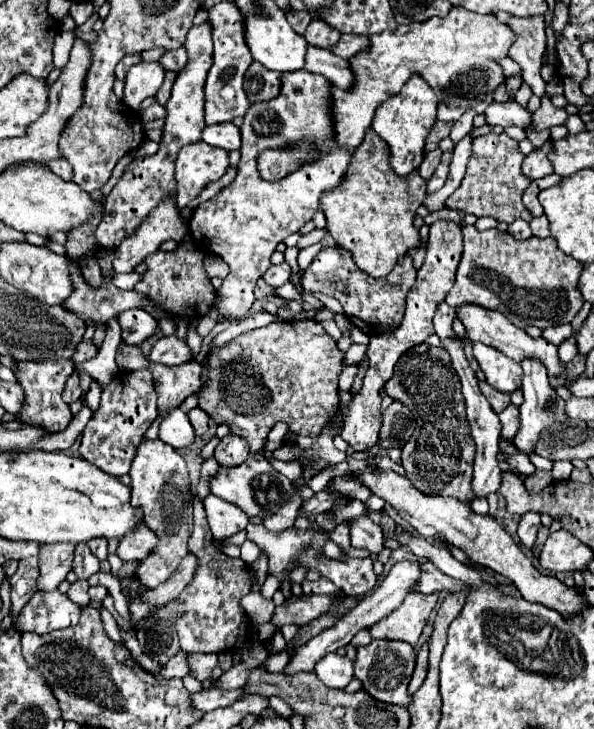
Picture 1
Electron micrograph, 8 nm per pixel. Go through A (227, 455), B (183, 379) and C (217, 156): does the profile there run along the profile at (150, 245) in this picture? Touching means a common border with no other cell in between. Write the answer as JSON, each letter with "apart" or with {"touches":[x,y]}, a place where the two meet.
{"A":"apart","B":"apart","C":{"touches":[176,206]}}

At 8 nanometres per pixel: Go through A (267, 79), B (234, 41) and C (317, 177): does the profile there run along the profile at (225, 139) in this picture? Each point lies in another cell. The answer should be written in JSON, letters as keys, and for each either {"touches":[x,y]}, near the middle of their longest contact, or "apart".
{"A":"apart","B":{"touches":[219,122]},"C":{"touches":[241,138]}}

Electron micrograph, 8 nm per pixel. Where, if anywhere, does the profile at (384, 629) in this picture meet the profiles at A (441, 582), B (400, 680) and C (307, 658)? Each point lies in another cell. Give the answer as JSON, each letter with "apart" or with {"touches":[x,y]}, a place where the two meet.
{"A":{"touches":[425,592]},"B":{"touches":[394,639]},"C":{"touches":[392,611]}}

